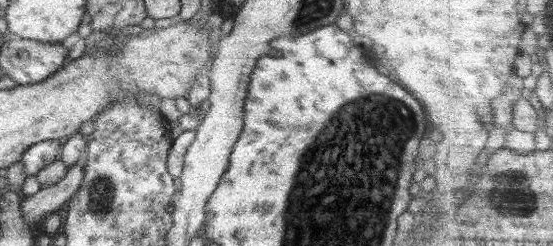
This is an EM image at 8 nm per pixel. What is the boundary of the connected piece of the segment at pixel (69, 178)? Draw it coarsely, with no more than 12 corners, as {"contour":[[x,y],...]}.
{"contour":[[83,165],[21,200],[23,222],[33,226],[56,212],[83,182]]}

